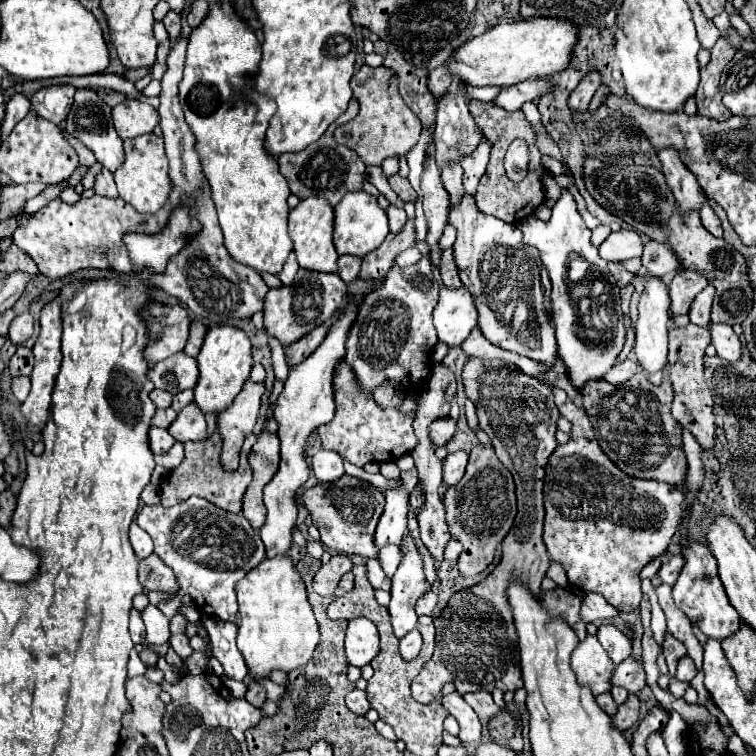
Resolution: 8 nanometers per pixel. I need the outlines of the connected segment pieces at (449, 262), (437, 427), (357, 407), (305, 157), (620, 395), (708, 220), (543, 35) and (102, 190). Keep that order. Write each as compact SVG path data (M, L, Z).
M446 248L444 250L444 260L442 260L442 268L440 268L440 276L444 280L446 286L450 288L460 288L462 282L460 282L460 276L458 276L458 270L456 270L456 262L454 262L454 256L452 256L452 248Z
M444 416L438 418L430 424L430 440L434 444L434 448L442 448L450 442L450 438L456 432L456 420L452 416Z
M342 362L334 376L336 388L336 414L328 424L318 428L318 438L324 450L334 450L344 454L352 464L364 466L366 462L390 462L410 452L416 446L416 436L412 430L414 412L402 414L396 408L380 408L372 396L358 396L358 386L354 386L354 374L350 366Z
M350 100L348 110L330 124L330 128L326 130L326 134L322 136L322 140L316 140L314 144L310 144L308 148L304 148L302 152L296 154L286 154L286 156L278 156L278 164L280 164L280 172L282 176L288 180L288 186L292 190L292 194L300 196L300 198L308 198L308 196L320 196L324 198L328 204L338 204L338 200L342 200L342 196L346 192L354 192L354 190L362 190L362 182L366 180L364 170L366 166L362 164L362 160L358 160L358 154L350 152L350 148L338 144L332 136L332 132L342 126L344 122L352 120L358 114L358 100Z
M664 372L664 384L652 390L626 390L626 384L590 380L582 388L582 404L592 422L602 452L628 476L660 480L680 486L686 478L686 454L682 448L682 426L670 414L674 392Z
M708 202L702 206L700 220L702 220L704 228L706 228L706 230L708 230L712 236L716 236L716 238L722 238L722 226L720 226L720 218L716 216L716 212L712 210L712 206L710 206Z
M536 16L528 20L500 22L462 44L446 64L464 84L508 88L530 78L548 78L562 72L572 60L578 32L578 24L566 18Z
M102 168L100 174L96 176L96 182L94 182L94 192L100 194L100 196L108 196L108 198L118 198L118 192L116 192L116 184L114 184L114 178L112 178L112 172Z

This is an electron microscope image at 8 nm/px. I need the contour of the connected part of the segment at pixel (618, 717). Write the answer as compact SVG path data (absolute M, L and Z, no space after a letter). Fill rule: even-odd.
M630 694L628 702L618 706L618 712L612 716L612 726L624 732L638 720L638 714L640 714L640 700L636 698L636 694Z

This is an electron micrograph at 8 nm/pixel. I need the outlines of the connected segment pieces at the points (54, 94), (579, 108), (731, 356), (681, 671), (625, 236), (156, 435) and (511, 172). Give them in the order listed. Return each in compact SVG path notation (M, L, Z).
M70 84L46 86L30 96L32 108L46 120L54 124L62 124L66 120L66 112L70 112L70 100L74 100L76 88Z
M588 74L574 92L568 96L568 108L572 112L586 112L588 104L594 96L594 92L600 88L600 76L598 74Z
M712 322L710 336L712 336L712 344L714 344L714 348L716 348L720 358L732 360L732 362L740 358L742 344L740 344L740 340L738 340L738 336L732 330L730 324L716 324L716 322Z
M684 656L678 664L678 670L676 670L676 678L682 680L682 682L690 682L692 678L696 676L696 668L694 668L694 662L690 660L690 656Z
M628 228L610 232L610 236L600 244L600 256L606 262L624 262L634 256L642 256L640 234Z
M152 426L150 432L148 432L148 438L150 438L150 448L154 454L166 454L172 446L174 446L174 438L170 436L170 432L162 430L162 428L156 428Z
M514 140L508 146L508 152L504 158L504 168L508 178L514 182L520 182L526 176L526 168L528 168L528 148L524 144L524 140Z

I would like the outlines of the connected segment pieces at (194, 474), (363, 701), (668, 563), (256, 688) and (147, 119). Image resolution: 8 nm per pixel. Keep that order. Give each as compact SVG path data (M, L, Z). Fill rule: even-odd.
M214 432L212 436L208 436L202 442L186 442L186 458L184 462L172 470L164 480L162 480L162 506L176 506L182 500L188 500L190 496L200 496L206 498L208 502L228 510L228 512L240 512L242 510L242 498L244 492L252 480L252 472L250 472L250 464L246 460L246 452L250 450L254 442L252 440L244 440L242 450L240 450L240 466L234 472L226 472L220 464L218 464L218 452L220 452L220 436L218 432Z
M354 688L352 692L348 692L348 694L346 694L346 706L348 706L354 714L364 716L364 714L368 712L368 708L370 708L368 698L366 698L366 692L364 692L364 690L358 690L358 688Z
M676 552L676 554L666 554L666 560L664 560L664 564L662 564L662 568L660 568L660 572L658 572L658 576L666 582L666 584L674 584L676 582L676 578L678 578L678 574L680 574L680 570L682 570L682 566L684 566L684 556L682 556L682 552Z
M248 682L248 694L246 694L246 700L248 700L252 706L262 708L262 704L266 702L266 690L264 690L264 686L254 684L254 682Z
M126 100L126 104L114 106L112 116L114 116L116 132L122 140L126 140L130 136L148 134L160 122L156 108L146 102L138 102L138 100Z

